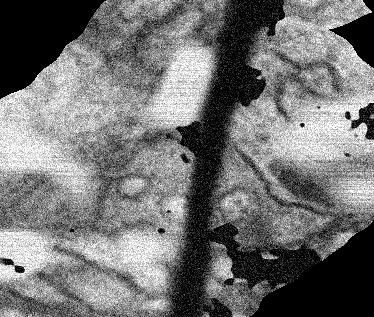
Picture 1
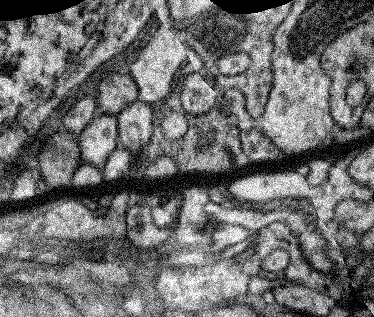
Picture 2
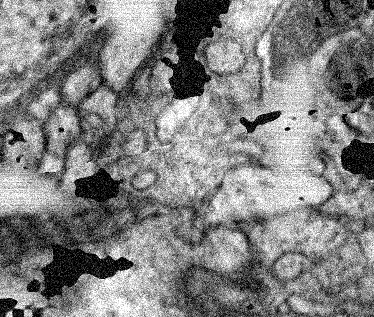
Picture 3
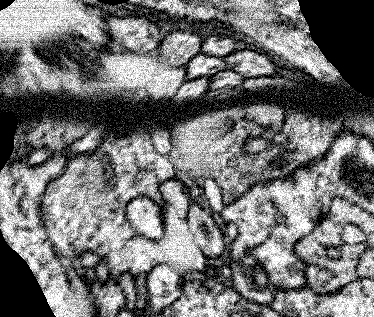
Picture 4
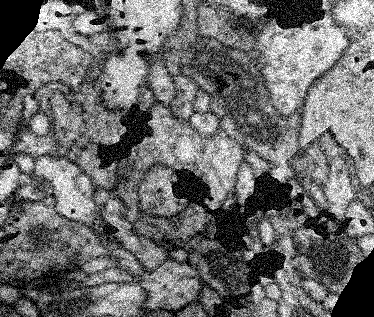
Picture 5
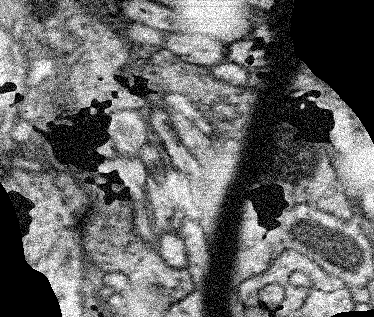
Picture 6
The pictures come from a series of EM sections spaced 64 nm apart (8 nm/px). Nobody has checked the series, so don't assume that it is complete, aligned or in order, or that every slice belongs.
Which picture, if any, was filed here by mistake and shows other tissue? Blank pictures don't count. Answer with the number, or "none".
5

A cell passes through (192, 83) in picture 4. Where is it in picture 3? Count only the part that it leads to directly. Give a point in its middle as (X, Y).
(79, 157)

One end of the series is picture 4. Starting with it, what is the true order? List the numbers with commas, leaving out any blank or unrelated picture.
4, 6, 2, 1, 3

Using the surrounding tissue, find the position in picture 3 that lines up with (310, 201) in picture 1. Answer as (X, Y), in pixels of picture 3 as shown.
(278, 23)

